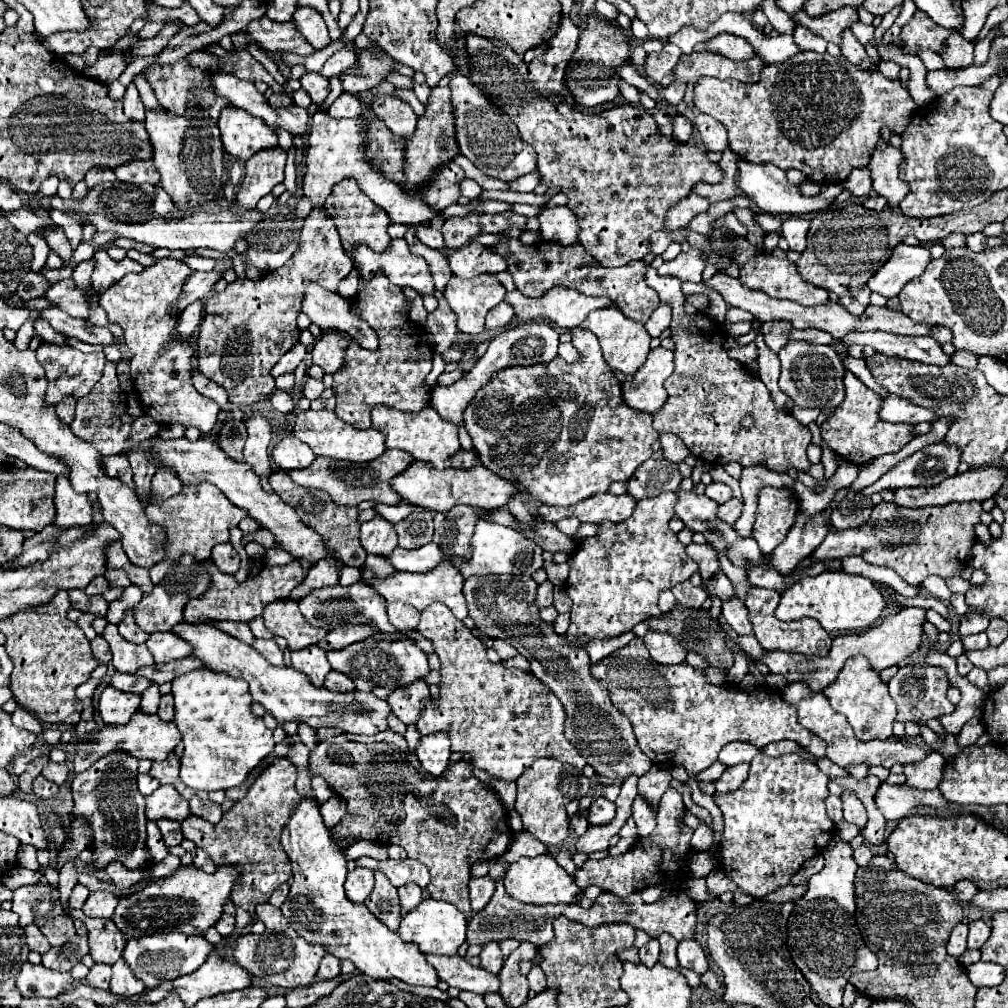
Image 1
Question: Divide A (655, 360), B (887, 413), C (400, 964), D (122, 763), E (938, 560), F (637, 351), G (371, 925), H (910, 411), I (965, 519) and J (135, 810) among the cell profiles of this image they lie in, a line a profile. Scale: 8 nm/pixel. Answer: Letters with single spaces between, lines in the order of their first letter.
A
B H
C G
D J
E I
F

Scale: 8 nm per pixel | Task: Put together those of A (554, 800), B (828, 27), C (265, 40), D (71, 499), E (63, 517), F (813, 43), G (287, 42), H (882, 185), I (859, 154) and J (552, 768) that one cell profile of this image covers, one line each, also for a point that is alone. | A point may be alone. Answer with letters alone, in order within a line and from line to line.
A J
B
C G
D E
F
H
I

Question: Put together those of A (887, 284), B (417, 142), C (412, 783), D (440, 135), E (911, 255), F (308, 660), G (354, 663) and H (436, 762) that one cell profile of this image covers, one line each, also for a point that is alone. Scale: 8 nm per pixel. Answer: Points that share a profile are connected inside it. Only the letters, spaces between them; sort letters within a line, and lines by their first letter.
A E
B D
C
F
G
H

